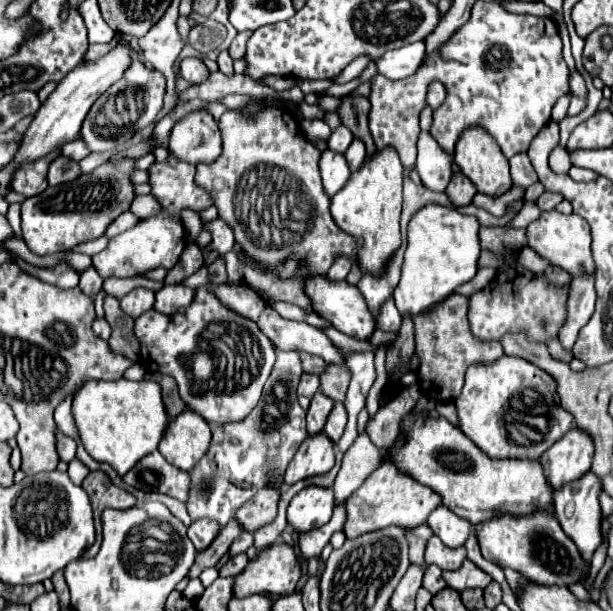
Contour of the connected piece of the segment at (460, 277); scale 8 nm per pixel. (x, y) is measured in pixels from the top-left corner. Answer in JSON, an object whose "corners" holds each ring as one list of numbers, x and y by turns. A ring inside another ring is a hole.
{"corners":[[437,203,423,205,407,225,407,249,401,271,401,281,395,289,395,307,401,317,415,317,431,303,453,293,455,287,471,281,477,273,479,221,473,215,463,215,455,207]]}

